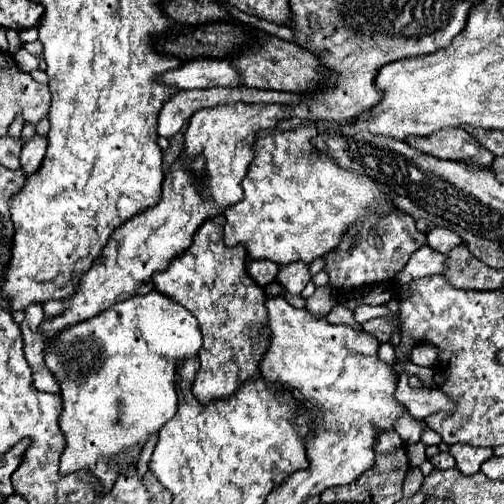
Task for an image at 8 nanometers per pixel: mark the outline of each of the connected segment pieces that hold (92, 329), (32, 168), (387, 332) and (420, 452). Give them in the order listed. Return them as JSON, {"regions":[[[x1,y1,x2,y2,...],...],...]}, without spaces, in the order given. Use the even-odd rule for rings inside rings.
{"regions":[[[159,291,131,297,91,319,63,329,63,333,59,333,43,351,45,365,55,375,63,399,59,427,65,437,65,451,59,461,59,473,67,475,79,469,87,469,99,479,101,493,107,493,117,479,117,473,113,471,131,467,139,459,139,447,143,447,147,439,177,413,177,361,179,357,195,357,199,347,201,331,197,327,197,319,191,315,191,311,173,299,163,297],[129,447,135,449,127,453,123,461,117,461,117,455]],[[33,135,23,145,21,169,25,175,33,175,41,167,41,161,45,157,45,149,47,149,47,135]],[[393,315,377,317,377,319,371,319,371,321,363,323,363,331,373,335,379,343,387,343,395,329,399,329,399,319,395,319]],[[421,442,408,446,407,456,412,467,419,467,427,459,425,449]]]}

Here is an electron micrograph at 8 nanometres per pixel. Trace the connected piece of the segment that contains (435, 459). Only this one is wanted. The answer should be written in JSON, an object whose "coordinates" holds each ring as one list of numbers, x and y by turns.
{"coordinates":[[437,453,429,461,431,461,431,465,435,469,451,469,451,467,455,467,455,459,449,453]]}

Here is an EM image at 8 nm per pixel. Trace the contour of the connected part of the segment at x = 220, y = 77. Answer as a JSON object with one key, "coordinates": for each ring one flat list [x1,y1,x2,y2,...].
{"coordinates":[[193,59,181,67,165,71,157,79,163,85,177,89,205,89,205,87,235,87,241,85,241,75,227,59]]}

